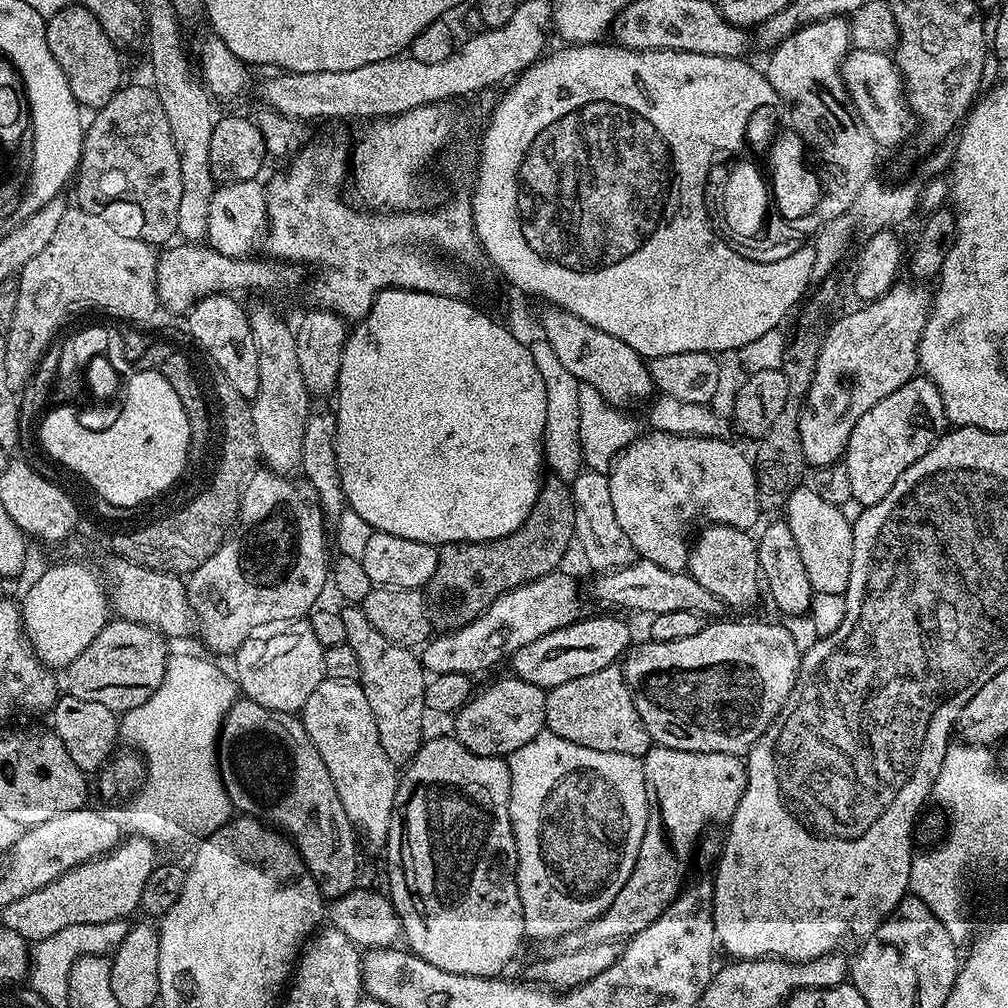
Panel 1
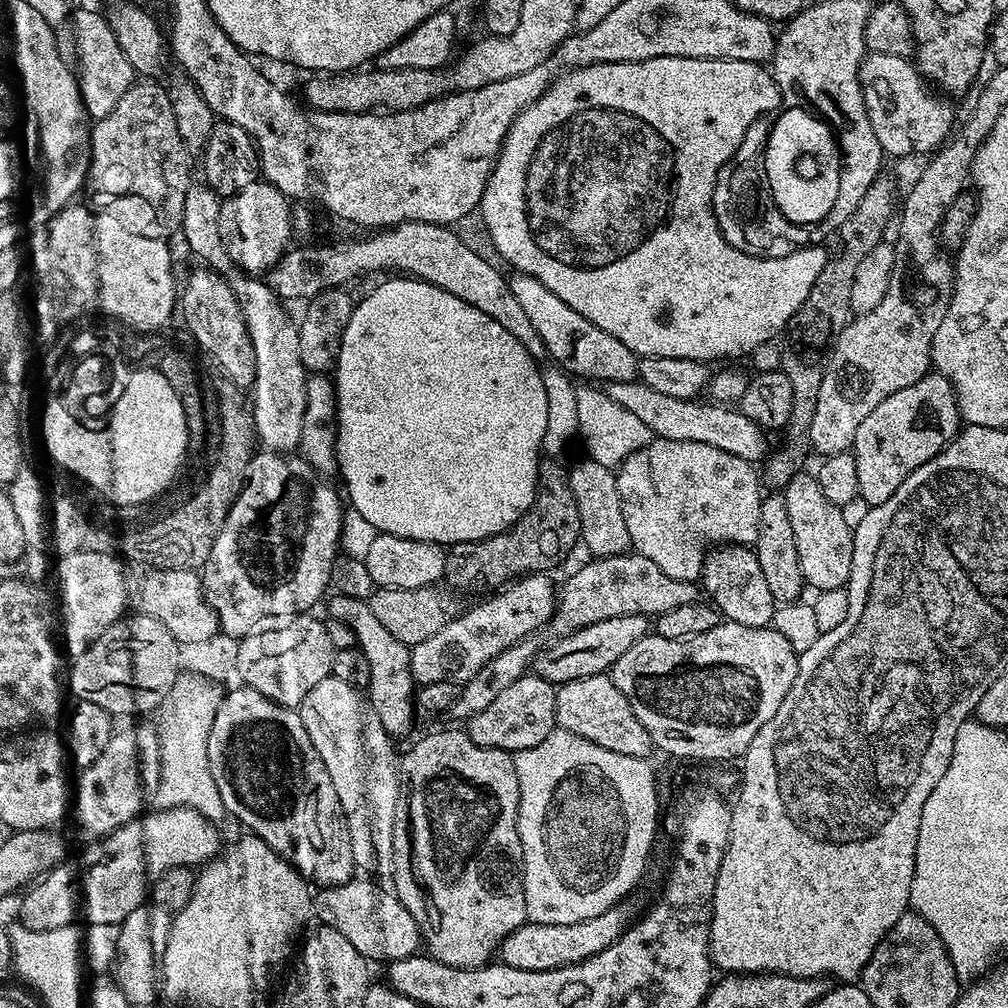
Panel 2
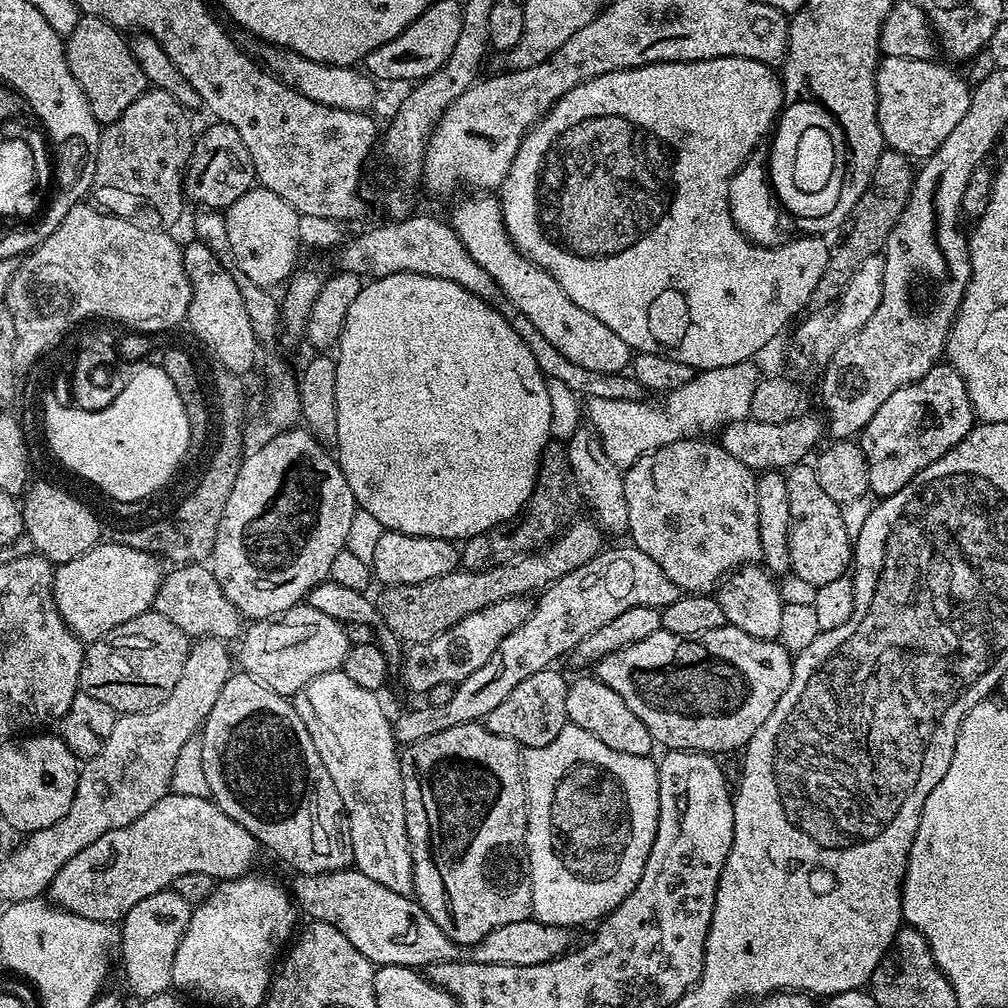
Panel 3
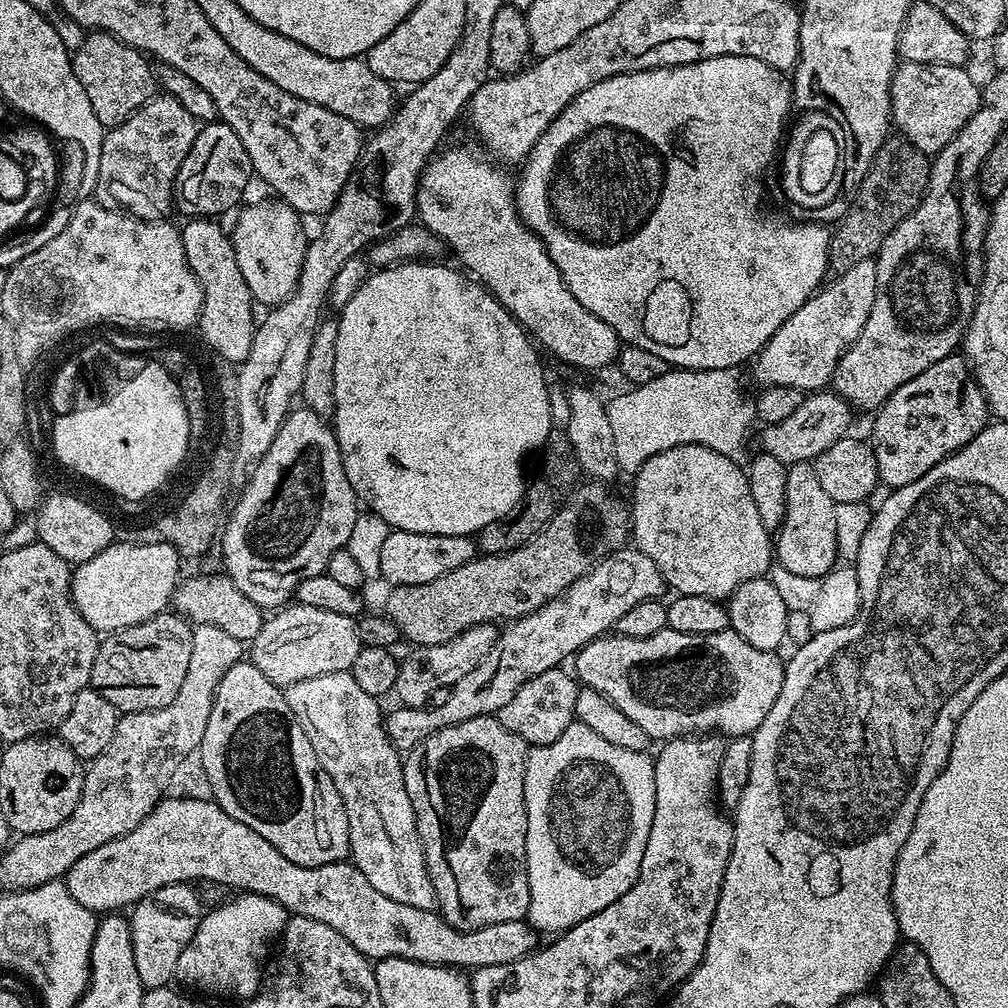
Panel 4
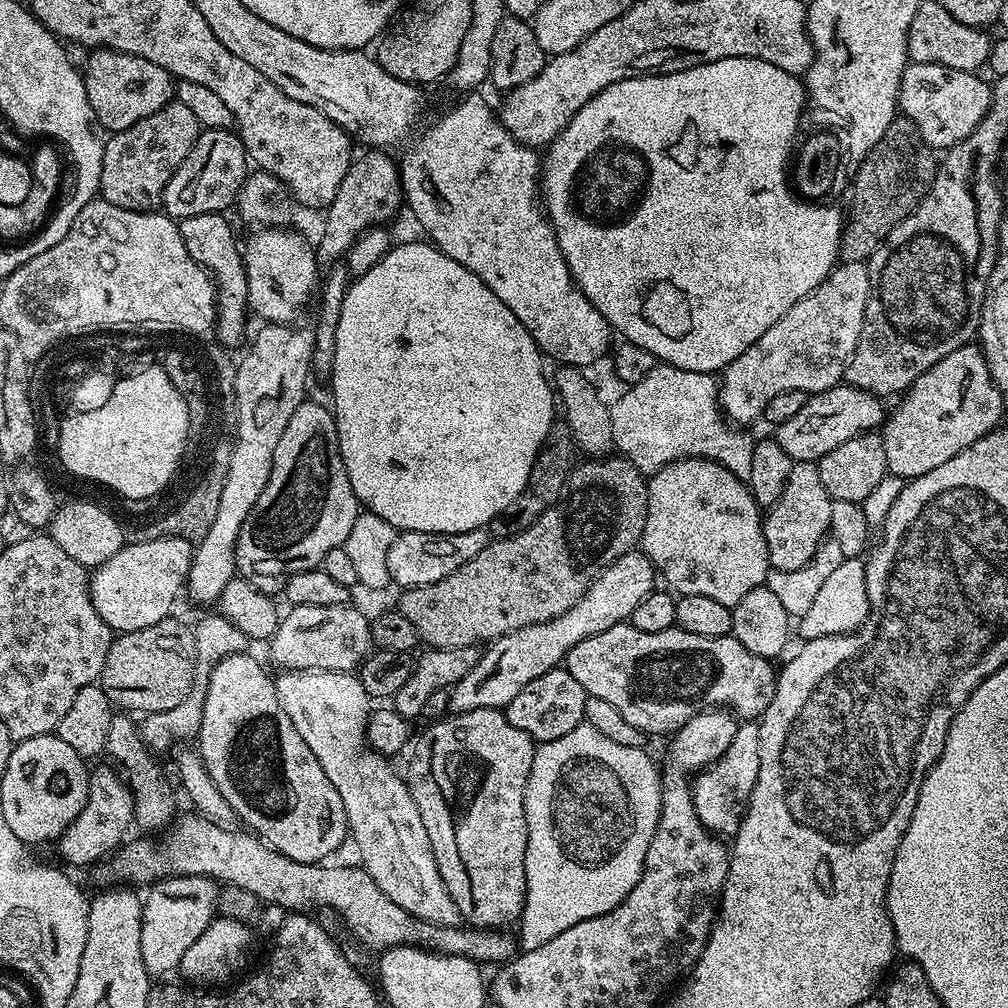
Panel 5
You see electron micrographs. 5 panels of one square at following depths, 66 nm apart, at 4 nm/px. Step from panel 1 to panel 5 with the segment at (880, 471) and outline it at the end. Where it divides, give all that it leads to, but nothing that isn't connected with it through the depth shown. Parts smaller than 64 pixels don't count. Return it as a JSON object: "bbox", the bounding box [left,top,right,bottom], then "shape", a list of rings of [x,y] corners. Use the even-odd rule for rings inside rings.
{"bbox":[879,342,1006,482],"shape":[[[976,342],[950,350],[942,362],[934,362],[899,400],[900,405],[887,413],[879,438],[889,473],[904,482],[930,474],[942,462],[950,462],[950,458],[974,446],[978,438],[997,431],[996,423],[1003,418],[1006,404],[1006,397],[992,380],[984,350]]]}

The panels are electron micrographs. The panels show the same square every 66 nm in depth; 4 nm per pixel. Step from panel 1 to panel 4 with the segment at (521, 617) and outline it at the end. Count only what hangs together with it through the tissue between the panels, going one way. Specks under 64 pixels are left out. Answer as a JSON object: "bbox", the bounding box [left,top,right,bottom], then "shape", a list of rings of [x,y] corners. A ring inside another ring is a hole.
{"bbox":[394,624,497,708],"shape":[[[479,624],[450,638],[450,642],[413,647],[413,652],[405,660],[399,661],[400,670],[394,689],[394,696],[400,699],[397,701],[405,708],[425,707],[434,690],[451,688],[459,680],[466,678],[466,674],[470,674],[470,670],[474,670],[474,666],[478,666],[478,662],[482,662],[486,654],[490,654],[496,644],[497,635],[496,624]]]}

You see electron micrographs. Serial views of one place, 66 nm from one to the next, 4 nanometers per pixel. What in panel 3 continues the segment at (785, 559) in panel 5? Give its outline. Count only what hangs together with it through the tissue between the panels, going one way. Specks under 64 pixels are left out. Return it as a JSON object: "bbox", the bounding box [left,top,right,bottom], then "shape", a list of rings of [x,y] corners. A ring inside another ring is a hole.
{"bbox":[786,462,854,589],"shape":[[[801,462],[793,464],[786,472],[786,486],[789,488],[790,518],[792,529],[790,530],[790,572],[810,586],[818,589],[827,584],[833,584],[834,578],[842,578],[854,564],[854,538],[851,536],[842,522],[840,513],[841,505],[834,502],[822,490],[818,482],[818,474],[811,463]]]}

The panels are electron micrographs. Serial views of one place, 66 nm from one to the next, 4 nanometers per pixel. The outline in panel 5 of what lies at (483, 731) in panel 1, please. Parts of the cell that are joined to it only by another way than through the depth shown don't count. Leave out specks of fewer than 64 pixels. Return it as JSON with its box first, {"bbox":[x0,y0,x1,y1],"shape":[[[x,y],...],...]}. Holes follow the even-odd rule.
{"bbox":[506,667,588,741],"shape":[[[567,667],[551,668],[546,674],[534,678],[530,686],[525,686],[514,697],[514,702],[508,704],[506,715],[510,726],[522,730],[533,741],[553,740],[562,738],[562,734],[570,734],[574,726],[585,723],[584,711],[588,698],[588,691],[582,686],[582,682],[578,682],[578,678],[574,678]]]}

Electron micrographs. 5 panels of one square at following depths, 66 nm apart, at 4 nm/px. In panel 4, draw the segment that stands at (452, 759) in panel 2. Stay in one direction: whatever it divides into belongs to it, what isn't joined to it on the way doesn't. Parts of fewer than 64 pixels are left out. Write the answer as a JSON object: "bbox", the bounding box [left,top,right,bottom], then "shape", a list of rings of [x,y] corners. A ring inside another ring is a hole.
{"bbox":[403,716,530,932],"shape":[[[479,716],[446,726],[418,742],[403,757],[406,794],[414,806],[414,818],[434,886],[438,911],[444,921],[463,932],[494,926],[494,922],[523,920],[530,906],[530,882],[526,858],[528,815],[524,805],[524,767],[530,745],[506,730],[495,716]]]}

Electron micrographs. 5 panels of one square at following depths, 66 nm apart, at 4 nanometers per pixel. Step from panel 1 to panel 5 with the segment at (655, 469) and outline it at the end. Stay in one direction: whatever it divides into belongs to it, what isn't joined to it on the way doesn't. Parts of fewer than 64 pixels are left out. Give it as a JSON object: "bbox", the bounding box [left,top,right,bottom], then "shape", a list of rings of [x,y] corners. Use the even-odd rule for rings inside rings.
{"bbox":[639,456,770,609],"shape":[[[688,456],[662,466],[662,470],[647,477],[647,482],[646,526],[640,535],[639,547],[673,593],[702,594],[733,609],[750,590],[765,583],[770,565],[762,509],[745,481],[718,462],[705,460],[703,456]]]}

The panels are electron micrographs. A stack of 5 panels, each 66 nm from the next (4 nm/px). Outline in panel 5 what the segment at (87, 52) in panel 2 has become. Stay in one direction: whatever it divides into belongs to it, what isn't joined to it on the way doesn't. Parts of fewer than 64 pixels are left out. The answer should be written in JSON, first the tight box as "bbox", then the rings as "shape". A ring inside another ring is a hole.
{"bbox":[82,48,174,133],"shape":[[[97,48],[82,69],[86,94],[96,115],[96,123],[105,133],[121,132],[142,118],[150,118],[162,106],[173,103],[174,77],[162,66],[146,62],[134,54],[116,52],[113,48]]]}

